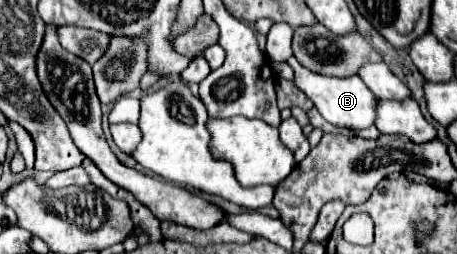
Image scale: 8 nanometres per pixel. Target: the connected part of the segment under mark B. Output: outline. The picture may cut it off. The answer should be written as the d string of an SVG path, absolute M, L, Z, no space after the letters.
M296 57L288 59L290 67L294 69L294 85L314 103L314 107L320 111L320 115L330 121L332 125L338 125L342 129L366 129L374 125L376 117L376 97L374 93L362 83L360 77L328 77L318 75L302 67Z

